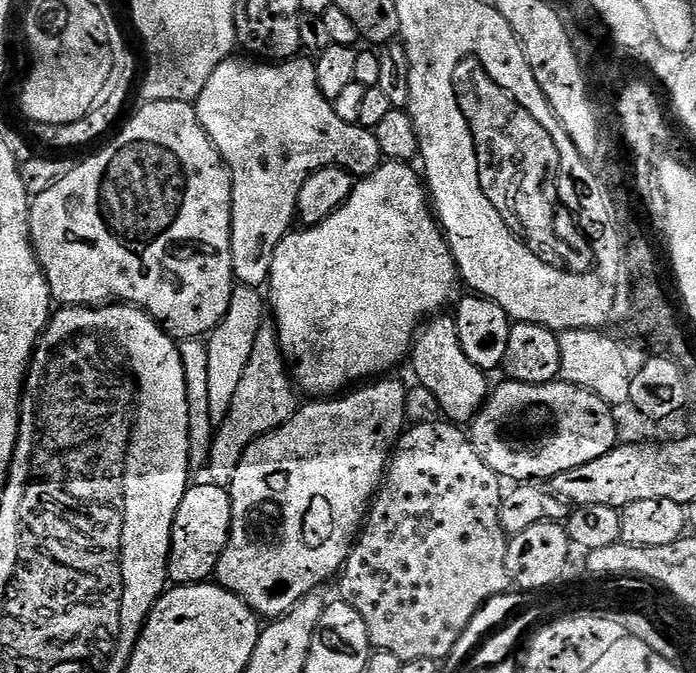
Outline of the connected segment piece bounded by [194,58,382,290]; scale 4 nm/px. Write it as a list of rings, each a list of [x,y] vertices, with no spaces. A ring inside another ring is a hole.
[[[229,58],[222,61],[218,66],[218,70],[214,70],[214,74],[210,74],[210,82],[206,82],[202,94],[196,97],[194,107],[198,114],[198,118],[202,122],[202,126],[206,130],[206,134],[214,142],[214,146],[220,151],[220,157],[224,160],[228,172],[232,175],[233,277],[235,277],[241,285],[260,290],[267,285],[270,274],[272,273],[274,250],[278,250],[278,242],[282,242],[282,238],[293,231],[294,221],[297,219],[296,203],[298,202],[298,190],[302,190],[302,182],[306,182],[306,178],[310,178],[310,174],[314,174],[323,168],[331,168],[333,166],[346,169],[348,172],[352,173],[353,177],[363,178],[380,167],[382,155],[375,131],[361,128],[358,123],[353,122],[351,119],[350,121],[343,120],[343,118],[332,109],[335,108],[333,101],[324,97],[318,84],[318,78],[316,77],[316,65],[311,59],[293,58],[283,62],[252,62],[256,64],[247,64],[244,60],[236,59],[237,58]]]

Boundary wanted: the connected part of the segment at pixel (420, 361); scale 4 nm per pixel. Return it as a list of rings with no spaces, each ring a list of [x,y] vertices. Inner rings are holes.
[[[437,314],[419,329],[412,345],[410,365],[416,371],[420,384],[436,399],[436,404],[445,412],[447,419],[457,426],[467,425],[475,420],[480,409],[488,400],[490,383],[486,372],[470,362],[462,342],[456,321],[451,315]]]

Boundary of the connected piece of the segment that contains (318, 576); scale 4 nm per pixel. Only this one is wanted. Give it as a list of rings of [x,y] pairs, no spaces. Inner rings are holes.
[[[376,378],[363,386],[353,387],[335,398],[316,398],[305,406],[297,407],[296,413],[280,428],[275,428],[264,436],[260,436],[242,454],[238,470],[234,470],[232,483],[228,485],[230,502],[232,503],[232,525],[226,550],[222,550],[222,558],[216,567],[215,583],[222,585],[228,592],[234,592],[251,606],[253,612],[269,621],[277,620],[280,616],[288,615],[289,610],[304,596],[313,595],[319,584],[335,577],[344,567],[352,546],[360,534],[360,529],[368,515],[368,509],[384,479],[385,471],[390,463],[390,457],[395,449],[397,440],[405,431],[404,407],[408,404],[408,396],[404,393],[404,384],[392,378]]]

